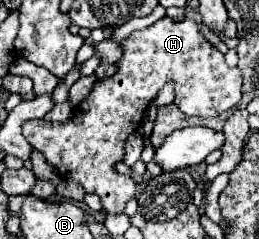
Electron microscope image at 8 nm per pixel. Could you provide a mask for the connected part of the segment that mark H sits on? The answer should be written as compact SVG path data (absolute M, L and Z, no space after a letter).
M164 17L142 31L134 31L128 39L122 41L122 47L124 47L124 57L116 63L118 73L114 77L96 81L92 93L74 109L74 115L68 121L52 123L52 121L44 121L44 119L32 119L22 125L24 139L36 151L40 151L46 157L46 161L64 179L80 183L86 193L100 195L102 207L106 213L122 213L126 201L130 201L136 195L136 185L132 183L132 179L128 175L116 173L116 163L124 159L124 143L126 143L128 135L138 131L148 105L152 103L152 99L156 97L156 93L162 89L162 85L166 81L176 83L176 101L174 103L188 117L192 117L192 115L216 117L216 115L232 109L242 97L240 69L226 65L224 55L216 47L212 47L212 43L202 35L202 31L194 19L186 17L176 23L170 17Z

